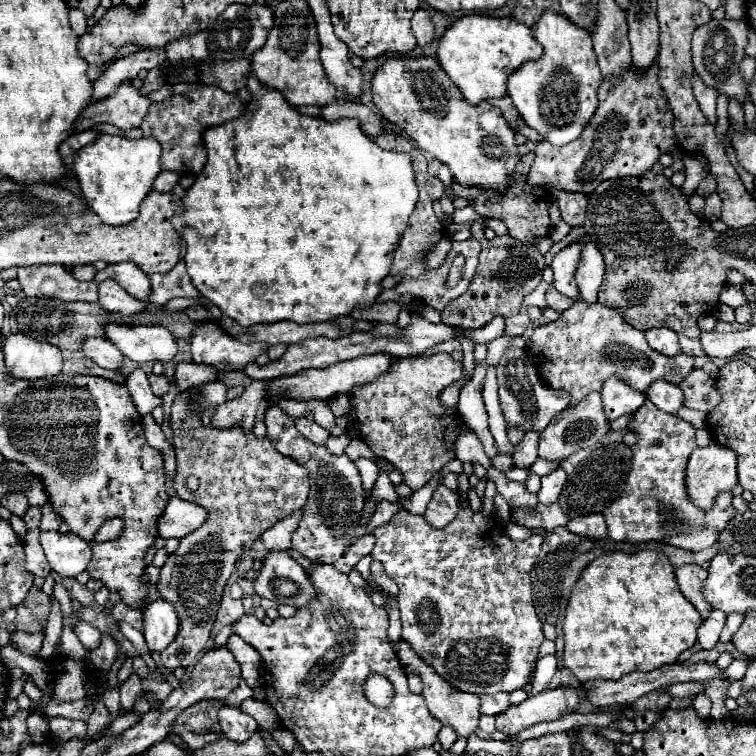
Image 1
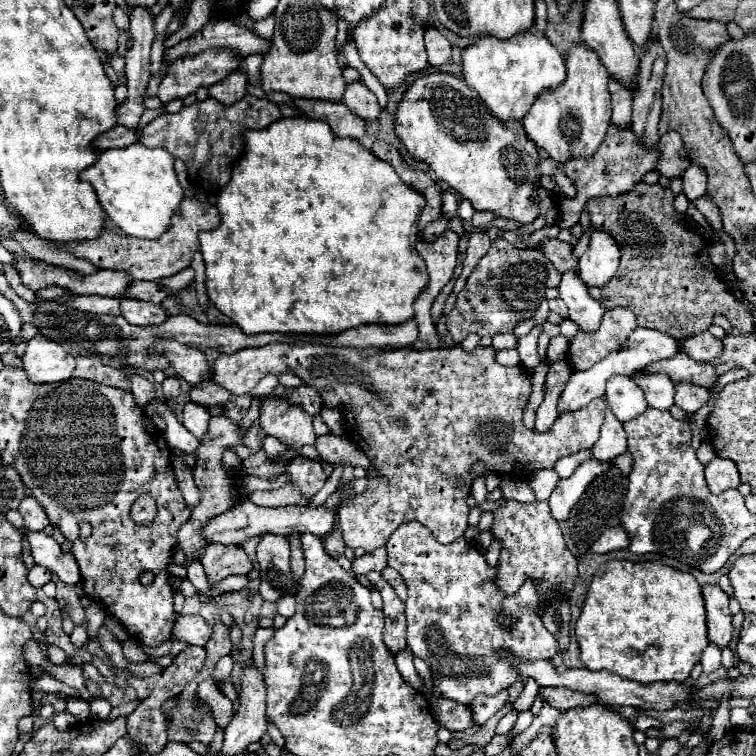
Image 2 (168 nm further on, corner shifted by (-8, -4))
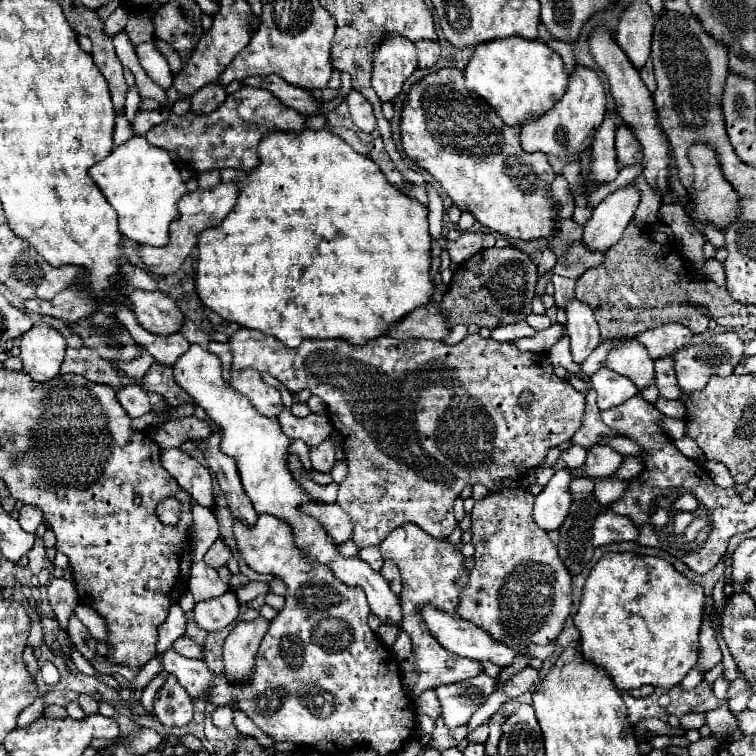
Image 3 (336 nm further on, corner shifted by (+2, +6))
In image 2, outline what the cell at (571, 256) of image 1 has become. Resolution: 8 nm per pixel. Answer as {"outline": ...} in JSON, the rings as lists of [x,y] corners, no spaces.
{"outline":[[[566,271],[562,275],[558,291],[560,299],[568,307],[568,319],[572,319],[582,331],[596,331],[600,327],[604,307],[588,295],[588,287],[574,271]]]}

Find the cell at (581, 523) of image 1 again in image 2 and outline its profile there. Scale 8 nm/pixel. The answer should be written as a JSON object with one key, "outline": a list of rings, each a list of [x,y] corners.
{"outline":[[[618,525],[618,527],[610,527],[610,529],[606,529],[606,531],[600,535],[600,539],[592,545],[592,551],[602,555],[602,553],[608,553],[608,551],[626,549],[628,543],[630,543],[628,533],[624,531],[624,527]]]}

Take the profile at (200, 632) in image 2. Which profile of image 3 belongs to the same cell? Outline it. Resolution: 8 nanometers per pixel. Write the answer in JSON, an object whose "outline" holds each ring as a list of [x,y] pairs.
{"outline":[[[228,591],[218,599],[196,603],[192,619],[204,631],[222,631],[230,623],[230,619],[234,619],[234,609],[240,609],[240,601]]]}

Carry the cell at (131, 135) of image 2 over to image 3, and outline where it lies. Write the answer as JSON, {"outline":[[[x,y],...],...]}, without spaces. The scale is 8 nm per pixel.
{"outline":[[[158,109],[158,111],[138,111],[136,119],[130,123],[130,129],[134,135],[144,135],[150,127],[166,121],[168,111],[166,109]]]}

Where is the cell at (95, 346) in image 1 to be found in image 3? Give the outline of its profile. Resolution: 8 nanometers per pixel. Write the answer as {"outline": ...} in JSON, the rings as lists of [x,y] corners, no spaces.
{"outline":[[[142,385],[122,387],[122,391],[118,391],[118,401],[130,417],[140,417],[140,415],[152,411],[152,405],[148,401],[148,393],[144,391]]]}

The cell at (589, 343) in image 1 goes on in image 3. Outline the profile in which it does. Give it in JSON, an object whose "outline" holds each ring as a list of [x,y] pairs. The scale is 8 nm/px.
{"outline":[[[728,331],[728,333],[718,333],[700,345],[690,345],[686,349],[680,349],[672,357],[674,357],[674,369],[682,391],[692,393],[692,391],[704,389],[712,375],[730,375],[732,369],[740,363],[742,355],[744,355],[744,343],[734,331]]]}

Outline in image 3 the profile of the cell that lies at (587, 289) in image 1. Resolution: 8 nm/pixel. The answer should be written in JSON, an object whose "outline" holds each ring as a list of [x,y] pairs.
{"outline":[[[634,185],[620,187],[610,193],[598,207],[594,207],[592,217],[584,225],[584,245],[590,253],[606,253],[614,247],[632,221],[634,211],[640,203],[640,193]]]}

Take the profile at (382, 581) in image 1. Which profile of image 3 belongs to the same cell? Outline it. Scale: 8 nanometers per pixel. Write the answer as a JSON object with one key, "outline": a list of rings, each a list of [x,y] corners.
{"outline":[[[384,561],[380,573],[382,573],[382,577],[388,581],[390,589],[394,589],[394,593],[400,593],[402,585],[400,585],[400,573],[398,573],[398,567],[396,567],[392,561]]]}

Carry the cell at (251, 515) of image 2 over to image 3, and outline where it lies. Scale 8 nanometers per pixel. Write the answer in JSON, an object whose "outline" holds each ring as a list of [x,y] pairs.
{"outline":[[[308,501],[308,503],[302,503],[300,507],[302,507],[302,513],[314,517],[328,531],[328,535],[334,541],[342,543],[352,537],[350,519],[346,517],[346,513],[342,511],[340,505],[324,503],[324,501]]]}

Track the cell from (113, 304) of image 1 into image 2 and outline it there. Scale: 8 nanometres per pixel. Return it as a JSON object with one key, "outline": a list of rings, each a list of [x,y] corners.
{"outline":[[[120,299],[122,317],[132,325],[160,325],[164,319],[168,319],[168,313],[162,309],[162,305],[154,305],[148,301],[136,301],[136,299]]]}

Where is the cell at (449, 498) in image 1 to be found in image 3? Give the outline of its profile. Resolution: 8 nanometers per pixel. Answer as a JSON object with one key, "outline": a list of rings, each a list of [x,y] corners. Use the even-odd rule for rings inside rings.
{"outline":[[[238,329],[228,339],[228,345],[232,349],[232,369],[234,371],[244,371],[244,369],[256,369],[260,373],[268,371],[288,391],[300,393],[302,389],[308,389],[312,395],[318,395],[326,403],[328,417],[330,417],[334,429],[344,437],[344,451],[346,451],[346,461],[348,461],[348,475],[340,483],[336,503],[348,513],[348,517],[352,521],[352,531],[354,531],[352,539],[358,547],[378,545],[386,537],[386,533],[390,533],[392,529],[396,529],[398,525],[402,525],[406,521],[416,523],[420,529],[424,529],[428,535],[432,535],[436,539],[446,539],[452,533],[452,529],[456,527],[456,517],[452,513],[452,503],[466,485],[482,483],[482,485],[488,487],[488,491],[496,491],[498,481],[524,477],[530,469],[534,469],[538,463],[544,461],[550,447],[562,445],[568,439],[572,439],[572,435],[582,427],[582,419],[584,419],[586,395],[578,393],[568,381],[556,377],[554,367],[548,361],[546,353],[518,351],[512,343],[498,343],[494,339],[484,339],[480,335],[468,335],[466,339],[462,339],[456,345],[446,345],[442,341],[430,341],[430,339],[398,341],[398,339],[392,339],[392,337],[370,339],[364,345],[352,345],[346,339],[304,339],[298,347],[290,349],[290,347],[284,347],[272,335],[264,335],[260,331],[252,331],[252,329]],[[522,391],[532,391],[534,393],[534,401],[526,409],[522,409],[518,405],[518,395]]]}

